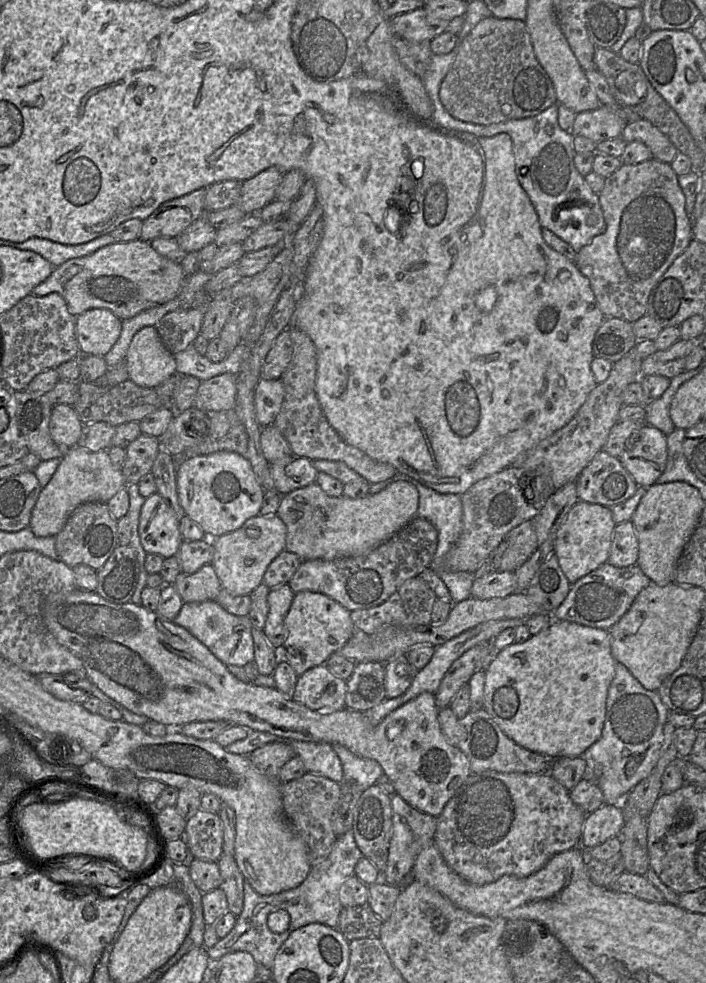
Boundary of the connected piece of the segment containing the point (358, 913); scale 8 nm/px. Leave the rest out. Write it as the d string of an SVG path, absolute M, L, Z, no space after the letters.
M366 905L343 907L338 918L338 931L348 941L362 938L378 938L382 921Z

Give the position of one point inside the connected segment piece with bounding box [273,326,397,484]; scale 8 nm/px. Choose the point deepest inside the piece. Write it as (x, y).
(301, 421)

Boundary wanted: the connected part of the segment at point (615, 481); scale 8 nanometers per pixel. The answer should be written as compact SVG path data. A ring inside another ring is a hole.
M598 452L576 479L580 501L613 507L632 497L638 485L618 457Z

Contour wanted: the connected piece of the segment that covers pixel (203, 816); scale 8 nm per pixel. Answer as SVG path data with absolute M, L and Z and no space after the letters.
M199 809L187 820L183 838L194 858L218 862L223 852L219 815Z

